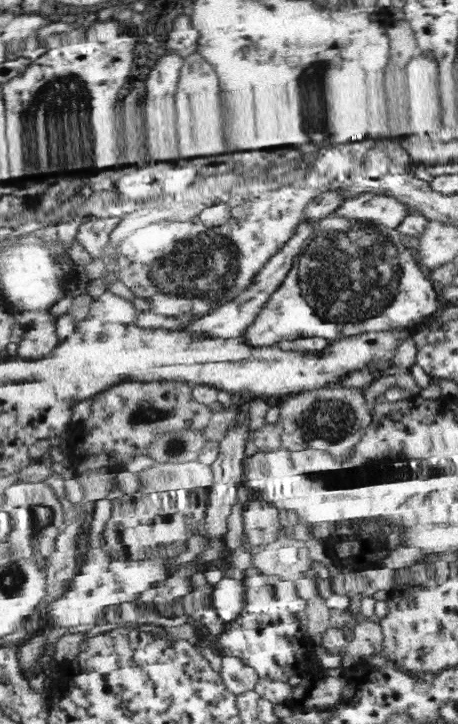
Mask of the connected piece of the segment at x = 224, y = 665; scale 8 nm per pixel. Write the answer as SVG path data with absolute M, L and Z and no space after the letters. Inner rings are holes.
M217 655L221 661L220 674L230 692L238 694L243 690L253 689L259 677L254 667L246 664L240 657Z

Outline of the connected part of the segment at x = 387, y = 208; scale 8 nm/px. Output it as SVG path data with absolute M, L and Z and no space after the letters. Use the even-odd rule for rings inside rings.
M353 191L346 192L346 202L342 208L337 208L336 213L348 217L356 217L363 222L374 221L382 223L387 227L397 228L404 218L413 210L409 204L398 197L386 193L375 193L372 191L355 194Z

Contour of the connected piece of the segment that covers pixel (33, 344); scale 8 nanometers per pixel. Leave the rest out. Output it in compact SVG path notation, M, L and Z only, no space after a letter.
M50 318L36 319L36 322L29 320L24 338L18 344L18 354L22 360L30 362L42 360L48 358L60 342L55 324Z

